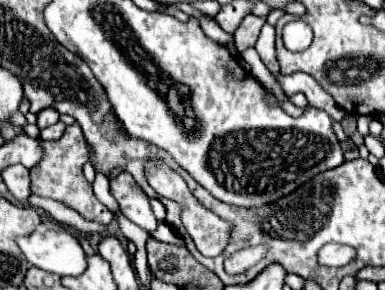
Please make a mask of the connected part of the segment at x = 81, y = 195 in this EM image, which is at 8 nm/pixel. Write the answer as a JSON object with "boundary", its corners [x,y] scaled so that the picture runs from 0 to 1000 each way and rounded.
{"boundary":[[[190,424],[184,438],[169,445],[158,479],[106,486],[106,514],[112,514],[112,541],[81,583],[81,659],[91,672],[143,686],[143,693],[195,721],[205,741],[216,741],[231,762],[257,762],[273,776],[288,769],[294,734],[247,679],[236,631],[216,603],[216,562],[231,548],[231,534],[226,534],[226,500],[221,500],[210,438],[200,424]]]}

